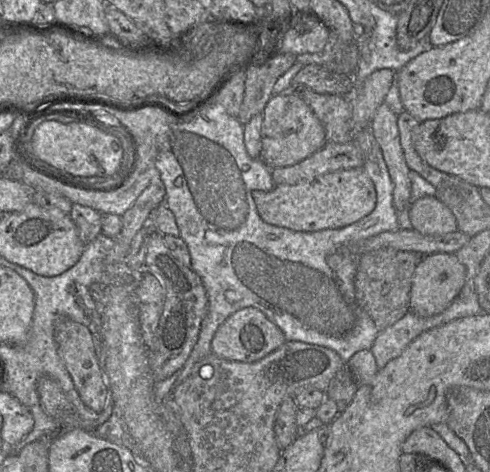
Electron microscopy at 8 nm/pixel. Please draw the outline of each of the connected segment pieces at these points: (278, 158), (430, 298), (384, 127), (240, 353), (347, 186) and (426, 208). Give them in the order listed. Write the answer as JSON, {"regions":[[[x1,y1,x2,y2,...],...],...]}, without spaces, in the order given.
{"regions":[[[293,91,273,95,263,111,260,159,270,168,295,165,327,143,322,123,301,96]],[[452,253,423,256,417,265,410,291,410,311,420,317,430,317,444,311,466,283,466,268]],[[383,102,375,112,371,131,382,151,393,183,393,206,397,212,409,205,410,169,405,161,397,124,398,116]],[[242,308,230,315,217,329,211,343,211,353,222,359,253,363,278,349,286,342,281,329,260,310]],[[362,167,330,172,296,185,278,185,268,192,254,191,261,219,297,232,316,232,348,226,370,214,377,201,374,183]],[[425,196,409,207,412,228,423,235,445,235,458,230,457,221,436,196]]]}

